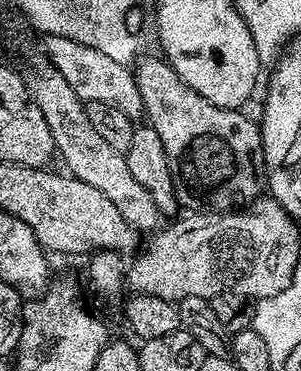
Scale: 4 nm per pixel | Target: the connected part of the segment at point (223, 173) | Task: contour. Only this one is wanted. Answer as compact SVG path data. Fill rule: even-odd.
M142 59L135 64L134 74L144 102L146 123L154 129L154 133L158 133L166 149L171 170L179 178L180 175L184 178L185 189L190 194L197 195L205 203L203 206L208 209L239 209L251 203L253 199L261 198L264 146L257 120L247 119L243 115L245 112L240 109L231 111L218 105L210 105L210 101L206 101L202 93L194 93L194 89L190 89L190 85L186 85L186 81L178 77L178 73L168 64L167 59Z

